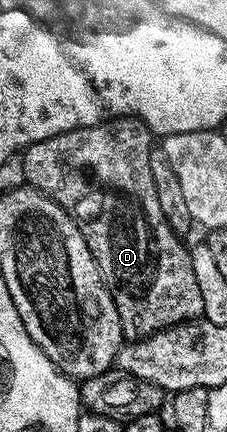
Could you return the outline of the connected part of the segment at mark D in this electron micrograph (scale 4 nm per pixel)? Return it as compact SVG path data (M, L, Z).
M119 116L116 120L104 120L102 124L76 128L32 144L23 153L25 184L50 196L72 216L99 266L122 325L126 329L138 328L141 334L154 334L170 326L196 321L203 310L203 298L199 295L189 257L190 249L185 248L181 241L184 239L171 230L159 207L159 194L155 194L155 178L151 174L154 147L154 133L144 122L131 116Z

